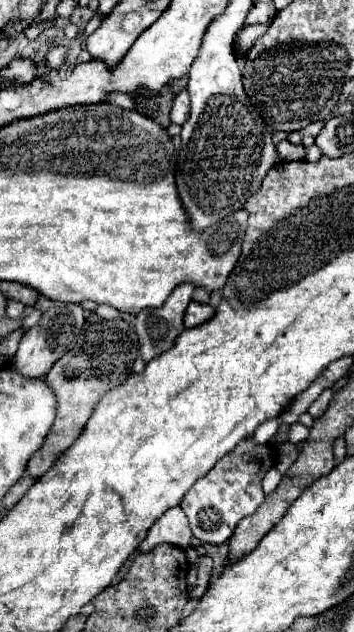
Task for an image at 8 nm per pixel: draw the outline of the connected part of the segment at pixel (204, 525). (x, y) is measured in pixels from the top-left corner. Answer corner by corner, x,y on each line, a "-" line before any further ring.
252,438
242,440
234,452
218,460
218,464
204,478
200,478
180,502
180,508
190,520
192,534
198,540
210,542
216,546
226,542
232,536
238,522
254,514
256,508
262,504
264,492
260,482
272,462
274,462
274,454
270,444
258,444

